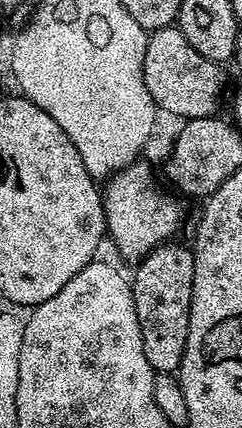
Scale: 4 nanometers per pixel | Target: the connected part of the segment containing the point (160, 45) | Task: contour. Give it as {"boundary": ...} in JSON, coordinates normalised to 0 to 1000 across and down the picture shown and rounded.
{"boundary":[[[731,58],[682,61],[607,86],[595,196],[612,196],[612,215],[628,215],[628,234],[674,269],[723,266],[736,280],[888,273],[934,210],[934,173],[917,164],[930,161],[905,147],[826,131]]]}

